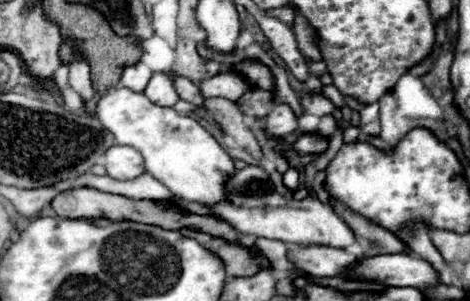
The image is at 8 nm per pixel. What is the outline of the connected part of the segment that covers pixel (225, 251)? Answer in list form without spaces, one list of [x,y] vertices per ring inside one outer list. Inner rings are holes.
[[[181,230],[181,234],[197,240],[203,248],[217,254],[221,262],[225,264],[227,276],[253,276],[261,270],[263,256],[253,248],[231,246],[229,242],[223,242],[221,238],[211,238],[209,234],[199,234],[197,230]]]

